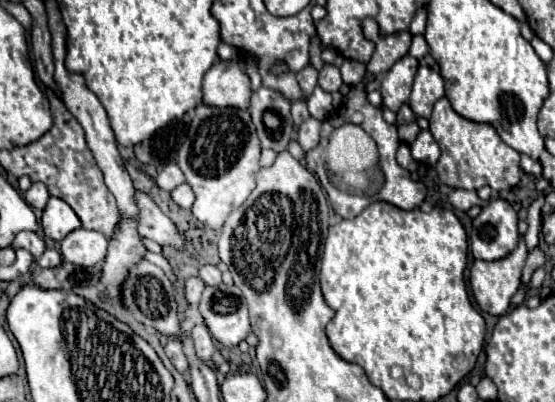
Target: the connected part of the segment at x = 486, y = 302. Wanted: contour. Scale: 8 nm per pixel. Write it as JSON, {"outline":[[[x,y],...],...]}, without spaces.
{"outline":[[[520,238],[516,250],[506,258],[494,262],[474,262],[470,270],[470,284],[482,312],[502,316],[508,310],[510,298],[520,288],[520,274],[526,256],[526,244]]]}

